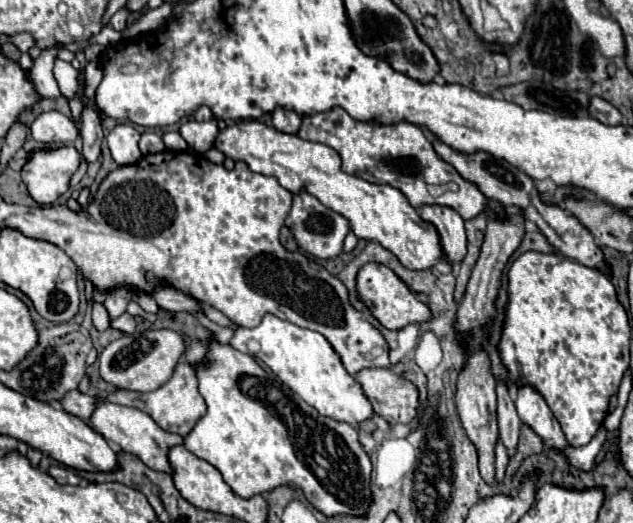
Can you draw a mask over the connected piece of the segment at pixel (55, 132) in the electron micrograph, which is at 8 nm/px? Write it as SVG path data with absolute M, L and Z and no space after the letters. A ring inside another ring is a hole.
M44 112L40 114L32 124L32 136L34 140L54 146L54 144L72 144L80 136L76 124L72 118L60 114L60 112Z

